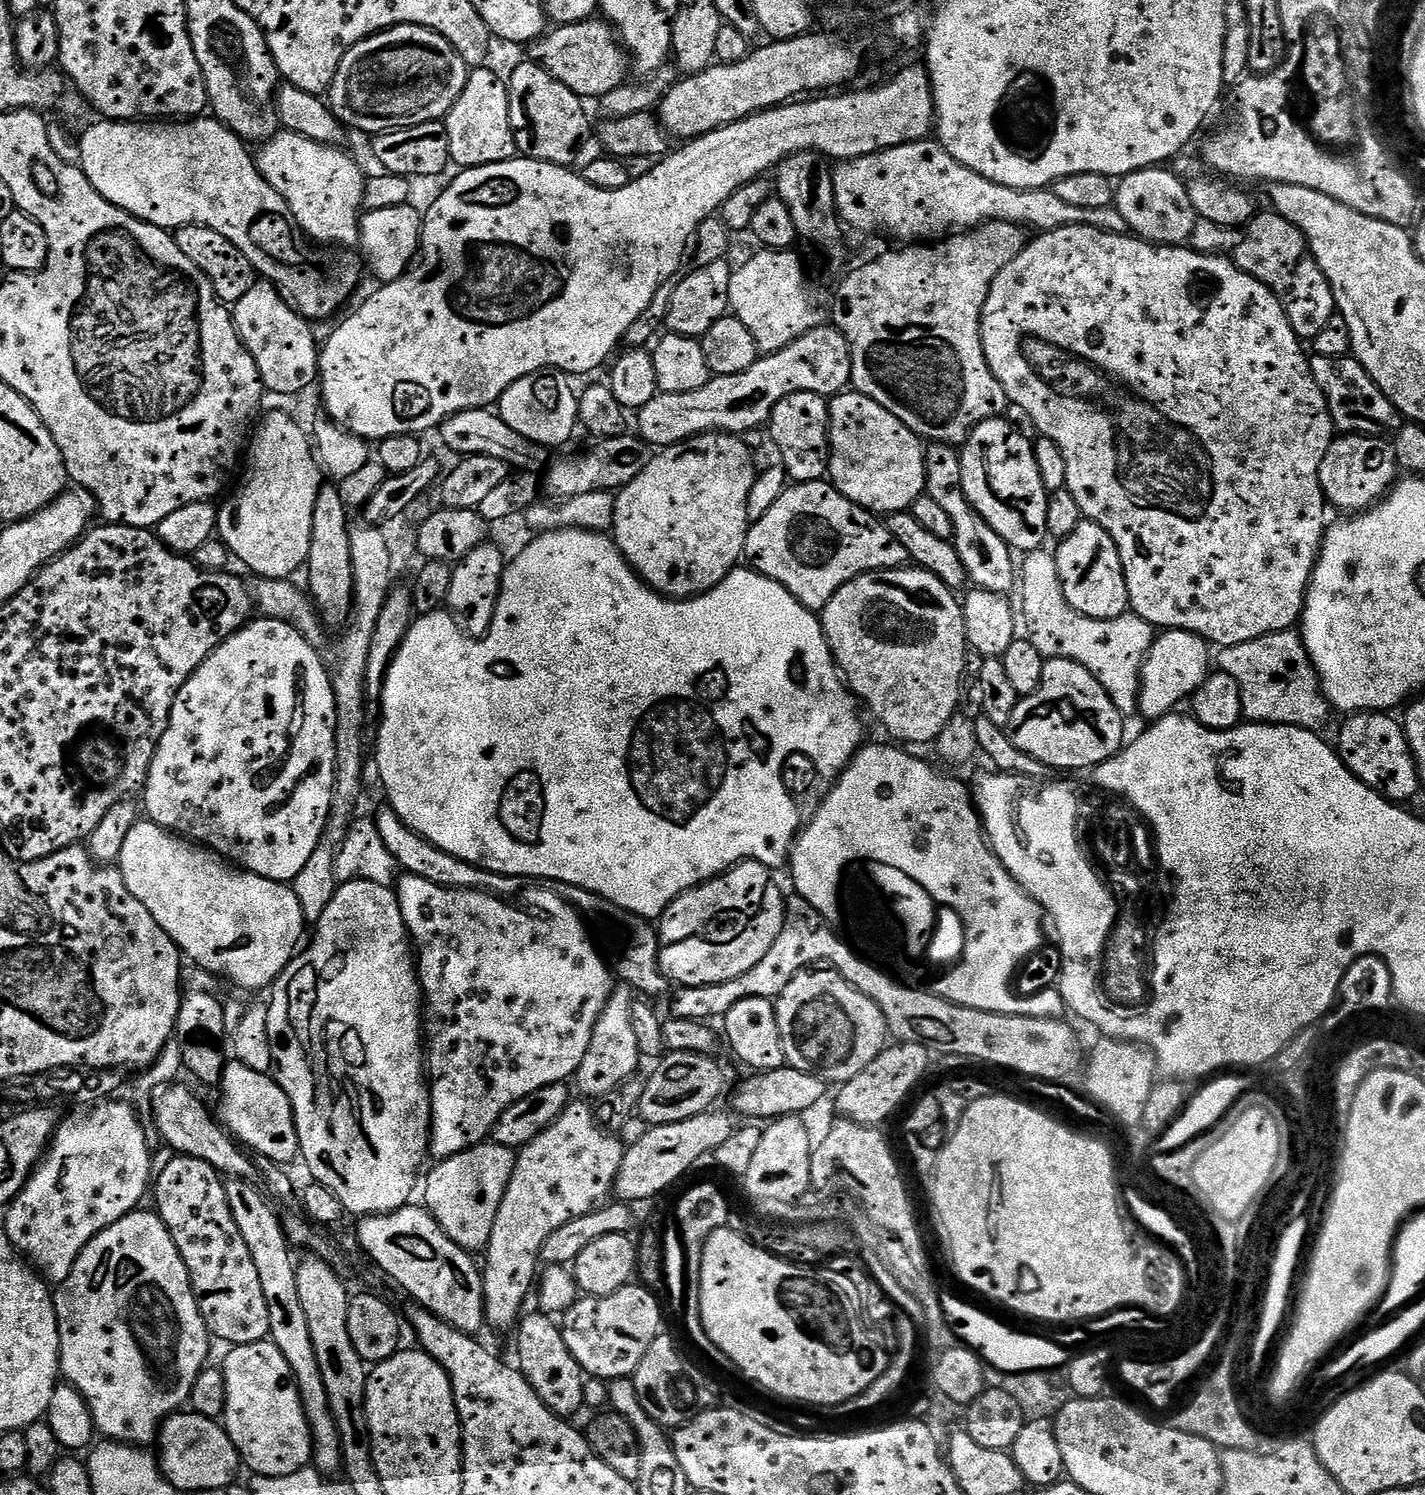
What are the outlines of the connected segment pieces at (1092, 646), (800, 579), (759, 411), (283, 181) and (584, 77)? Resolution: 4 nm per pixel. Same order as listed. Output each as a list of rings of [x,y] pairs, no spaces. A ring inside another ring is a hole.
[[[1049,580],[1021,581],[1020,600],[1024,603],[1022,624],[1028,627],[1027,640],[1038,648],[1045,658],[1057,660],[1066,658],[1078,662],[1078,666],[1086,666],[1098,682],[1110,694],[1114,706],[1126,718],[1135,717],[1140,711],[1140,671],[1148,651],[1152,649],[1158,632],[1150,622],[1135,614],[1125,614],[1113,620],[1095,620],[1086,618],[1066,602],[1066,594],[1062,594],[1060,581]]]
[[[815,480],[809,484],[793,483],[786,487],[770,510],[749,527],[743,559],[753,572],[760,572],[788,588],[798,603],[814,613],[826,607],[843,584],[863,573],[902,568],[909,563],[908,551],[902,542],[898,542],[898,538],[894,538],[894,534],[890,534],[883,519],[859,508],[824,480]]]
[[[835,326],[824,327],[811,328],[802,338],[790,342],[790,346],[777,352],[769,351],[768,356],[761,355],[750,370],[713,376],[702,390],[690,390],[686,394],[657,391],[656,396],[635,413],[635,431],[656,450],[683,444],[703,432],[743,434],[767,425],[774,406],[790,394],[805,392],[831,398],[845,391],[852,383],[850,346]]]
[[[281,130],[272,139],[263,141],[259,148],[260,153],[257,151],[254,156],[256,167],[266,182],[282,194],[286,206],[292,211],[293,221],[298,222],[299,231],[309,241],[324,246],[352,246],[359,241],[366,172],[343,152],[343,147],[319,144]]]
[[[600,18],[553,27],[540,39],[533,40],[531,44],[527,45],[526,52],[528,52],[527,59],[531,63],[542,66],[542,70],[546,70],[551,76],[558,78],[558,82],[562,82],[562,86],[570,86],[570,90],[574,90],[574,94],[581,98],[589,98],[588,96],[599,98],[629,79],[630,57],[624,45],[620,43],[620,37],[616,35],[612,25]]]

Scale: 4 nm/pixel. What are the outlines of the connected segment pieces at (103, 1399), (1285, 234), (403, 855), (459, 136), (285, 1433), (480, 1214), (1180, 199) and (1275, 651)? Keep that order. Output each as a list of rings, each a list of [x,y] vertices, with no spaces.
[[[137,1210],[128,1216],[123,1216],[118,1222],[114,1222],[114,1226],[98,1233],[82,1250],[78,1262],[74,1262],[74,1270],[70,1270],[70,1278],[66,1278],[66,1282],[59,1284],[54,1292],[58,1338],[60,1339],[60,1371],[63,1379],[76,1388],[80,1397],[87,1402],[95,1431],[99,1435],[100,1432],[104,1435],[101,1437],[117,1444],[133,1446],[148,1446],[151,1440],[153,1443],[157,1439],[160,1425],[188,1404],[188,1395],[192,1393],[194,1378],[198,1378],[198,1374],[209,1363],[210,1333],[198,1310],[198,1302],[192,1289],[190,1274],[186,1270],[186,1262],[182,1254],[178,1254],[178,1246],[174,1246],[174,1238],[168,1227],[161,1222],[160,1217],[155,1211],[144,1211]]]
[[[1271,210],[1257,211],[1256,215],[1243,225],[1241,244],[1234,251],[1234,263],[1246,274],[1262,282],[1279,298],[1288,316],[1290,326],[1301,342],[1310,342],[1326,322],[1337,315],[1336,299],[1330,290],[1326,274],[1308,251],[1308,243],[1293,224]]]
[[[384,806],[380,813],[374,816],[378,835],[383,845],[390,852],[397,869],[403,870],[409,876],[426,878],[426,882],[434,882],[434,886],[443,888],[470,888],[474,892],[486,892],[497,896],[496,888],[503,888],[508,877],[488,868],[477,868],[475,864],[454,858],[454,854],[446,854],[441,848],[435,848],[429,840],[422,838],[413,828],[406,826],[400,820],[400,815],[390,806]]]
[[[485,66],[469,71],[462,94],[456,99],[446,117],[451,163],[460,170],[506,162],[517,155],[510,126],[508,86],[503,75],[499,76],[490,69],[491,67]]]
[[[265,1338],[253,1344],[238,1344],[227,1349],[228,1357],[222,1363],[226,1378],[226,1406],[222,1423],[230,1442],[234,1442],[243,1467],[258,1476],[294,1474],[312,1464],[312,1431],[306,1422],[304,1407],[300,1402],[298,1386],[292,1376],[282,1350]]]
[[[485,1142],[483,1144],[475,1144],[472,1148],[467,1148],[464,1152],[459,1152],[458,1154],[454,1154],[450,1158],[446,1158],[445,1160],[439,1161],[435,1166],[436,1169],[433,1170],[432,1173],[428,1176],[428,1181],[423,1181],[422,1184],[422,1192],[424,1188],[424,1200],[422,1200],[423,1207],[428,1209],[428,1212],[433,1216],[434,1219],[438,1222],[438,1226],[442,1226],[442,1230],[448,1237],[456,1244],[458,1247],[464,1249],[465,1252],[469,1254],[480,1254],[487,1249],[488,1243],[490,1242],[490,1230],[494,1226],[494,1218],[498,1214],[498,1210],[502,1206],[502,1198],[506,1194],[506,1190],[508,1189],[508,1183],[510,1182],[510,1178],[514,1174],[514,1166],[516,1165],[517,1153],[513,1151],[513,1149],[507,1148],[506,1146],[502,1146],[501,1144],[497,1144],[495,1142]]]
[[[1163,167],[1143,168],[1141,172],[1132,172],[1119,181],[1114,192],[1114,207],[1126,218],[1131,231],[1141,240],[1146,240],[1161,246],[1180,246],[1188,242],[1191,232],[1198,219],[1194,206],[1188,197],[1185,181],[1177,176],[1175,171],[1163,172]]]
[[[1299,631],[1275,632],[1257,640],[1242,642],[1238,646],[1220,648],[1218,654],[1220,654],[1219,671],[1230,674],[1230,678],[1238,682],[1238,690],[1242,690],[1245,721],[1253,724],[1285,724],[1313,730],[1320,730],[1320,727],[1327,722],[1330,705],[1324,696],[1324,691],[1320,689],[1320,677],[1316,675],[1316,668],[1308,658]]]

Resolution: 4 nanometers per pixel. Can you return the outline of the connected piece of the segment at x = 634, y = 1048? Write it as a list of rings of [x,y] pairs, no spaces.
[[[620,992],[615,993],[599,1016],[586,1057],[579,1064],[574,1077],[574,1082],[577,1082],[582,1093],[593,1098],[602,1097],[619,1088],[637,1073],[635,1071],[642,1063],[642,1057],[632,1024],[631,1005],[632,998]]]

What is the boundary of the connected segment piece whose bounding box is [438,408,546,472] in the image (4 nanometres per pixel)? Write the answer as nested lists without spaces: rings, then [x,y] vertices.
[[[475,408],[454,414],[440,425],[438,435],[441,442],[450,451],[457,452],[457,457],[460,458],[466,456],[498,458],[498,462],[507,464],[509,469],[516,472],[536,472],[538,468],[536,464],[545,463],[545,445],[535,444],[530,438],[510,430],[510,426],[506,426],[504,419],[488,408]]]

